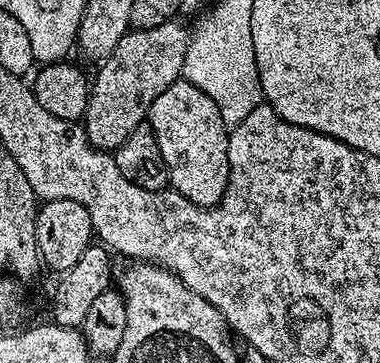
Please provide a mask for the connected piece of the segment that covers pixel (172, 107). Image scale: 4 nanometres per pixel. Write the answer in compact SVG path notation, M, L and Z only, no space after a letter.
M180 78L173 86L169 86L169 90L165 90L165 94L161 94L161 98L151 103L149 123L157 138L157 146L161 146L161 158L165 158L170 187L185 198L189 198L189 202L199 204L203 208L215 207L225 194L225 186L229 178L229 150L227 149L229 126L221 118L213 98L197 90L197 86L193 86L189 81Z

